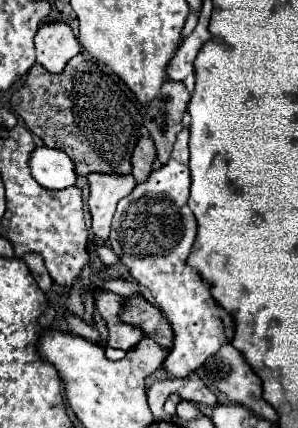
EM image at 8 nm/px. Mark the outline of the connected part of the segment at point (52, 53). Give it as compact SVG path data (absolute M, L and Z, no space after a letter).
M49 22L39 28L35 36L35 50L37 62L45 70L59 74L65 68L65 64L81 52L81 46L67 24Z

